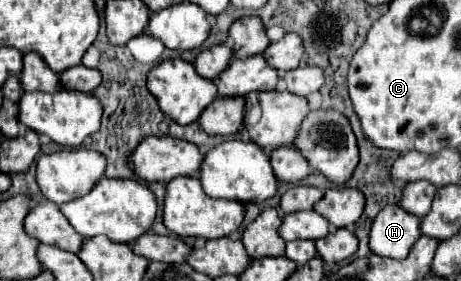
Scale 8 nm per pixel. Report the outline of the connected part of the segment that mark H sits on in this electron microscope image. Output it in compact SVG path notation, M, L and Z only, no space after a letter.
M390 205L376 215L370 227L370 249L382 257L404 259L420 235L420 219L400 205Z

